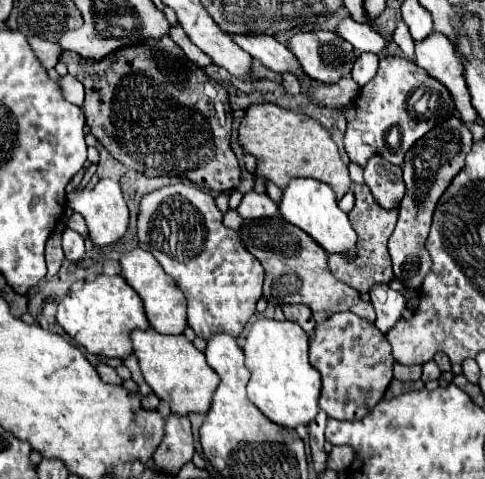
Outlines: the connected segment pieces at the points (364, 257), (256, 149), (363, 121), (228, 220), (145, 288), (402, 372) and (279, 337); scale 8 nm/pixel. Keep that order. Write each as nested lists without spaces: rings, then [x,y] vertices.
[[[367,184],[363,186],[353,186],[355,192],[355,208],[349,212],[349,220],[359,236],[357,240],[357,258],[355,260],[343,260],[343,256],[329,256],[329,270],[335,278],[339,278],[341,282],[353,286],[355,290],[359,290],[361,294],[369,292],[371,286],[375,284],[389,284],[389,280],[393,278],[393,270],[391,270],[391,256],[387,250],[387,240],[393,234],[393,228],[397,224],[397,210],[383,210],[379,208],[379,204],[375,204],[371,190],[367,188]]]
[[[251,104],[239,124],[239,144],[257,160],[255,192],[264,193],[267,182],[285,188],[293,178],[321,180],[333,188],[337,200],[351,188],[351,178],[339,156],[337,144],[331,134],[307,114],[285,110],[275,104]]]
[[[385,56],[379,60],[377,76],[359,90],[353,100],[357,110],[355,120],[347,122],[345,152],[351,162],[365,168],[367,160],[381,156],[391,164],[403,164],[405,152],[427,134],[439,120],[455,114],[455,104],[447,88],[435,78],[427,76],[417,64],[399,56]]]
[[[227,210],[223,214],[223,224],[229,226],[229,228],[233,228],[233,230],[239,230],[243,226],[243,218],[235,210]]]
[[[135,248],[127,254],[123,254],[119,262],[121,262],[121,268],[123,268],[123,278],[141,296],[141,300],[145,304],[145,312],[147,312],[147,318],[151,322],[151,328],[157,330],[159,334],[183,334],[183,330],[187,326],[185,294],[175,284],[175,280],[165,274],[165,270],[155,260],[155,256],[149,250]]]
[[[395,364],[395,378],[397,380],[419,380],[421,378],[421,366],[401,366],[401,364]]]
[[[259,318],[245,342],[245,364],[251,370],[247,384],[249,400],[275,424],[285,428],[307,426],[319,412],[321,374],[309,364],[309,336],[299,324]]]

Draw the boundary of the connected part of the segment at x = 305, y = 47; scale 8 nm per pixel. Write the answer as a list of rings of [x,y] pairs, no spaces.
[[[327,30],[295,34],[289,40],[289,50],[297,56],[309,78],[327,84],[347,76],[357,60],[355,48]]]

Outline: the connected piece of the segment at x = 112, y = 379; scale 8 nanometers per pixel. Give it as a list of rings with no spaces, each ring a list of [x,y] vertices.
[[[101,360],[95,368],[97,368],[97,372],[99,372],[99,376],[101,376],[101,380],[103,380],[103,382],[107,382],[107,384],[121,384],[121,382],[123,382],[123,380],[117,376],[115,368],[107,366],[103,360]]]

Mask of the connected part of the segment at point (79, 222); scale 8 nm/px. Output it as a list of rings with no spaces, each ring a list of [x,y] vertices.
[[[73,212],[67,220],[65,220],[65,228],[71,228],[75,232],[79,232],[83,238],[87,238],[87,226],[85,226],[85,220],[79,212]]]

